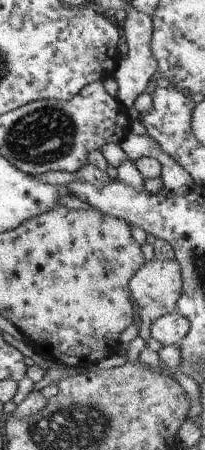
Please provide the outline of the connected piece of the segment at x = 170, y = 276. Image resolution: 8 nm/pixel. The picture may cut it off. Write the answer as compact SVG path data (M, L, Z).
M151 259L144 261L143 266L131 276L129 280L129 294L135 306L137 318L141 321L138 335L147 344L149 326L160 316L171 313L175 310L177 299L181 296L181 272L178 262L173 260Z

